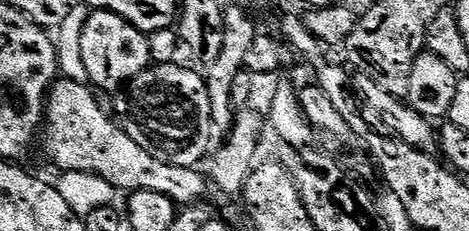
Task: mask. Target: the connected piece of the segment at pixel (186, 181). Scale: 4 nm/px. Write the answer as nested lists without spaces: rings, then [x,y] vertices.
[[[57,78],[53,82],[46,100],[46,114],[42,124],[42,143],[44,139],[44,151],[54,166],[60,167],[61,172],[66,171],[88,171],[91,175],[97,175],[106,182],[124,193],[134,191],[153,191],[170,197],[177,205],[196,205],[200,199],[210,191],[210,183],[207,178],[199,175],[199,170],[190,167],[175,167],[169,163],[163,163],[156,159],[138,141],[134,141],[124,130],[123,126],[115,118],[104,112],[104,107],[99,103],[97,92],[88,83],[79,83],[73,79]]]

